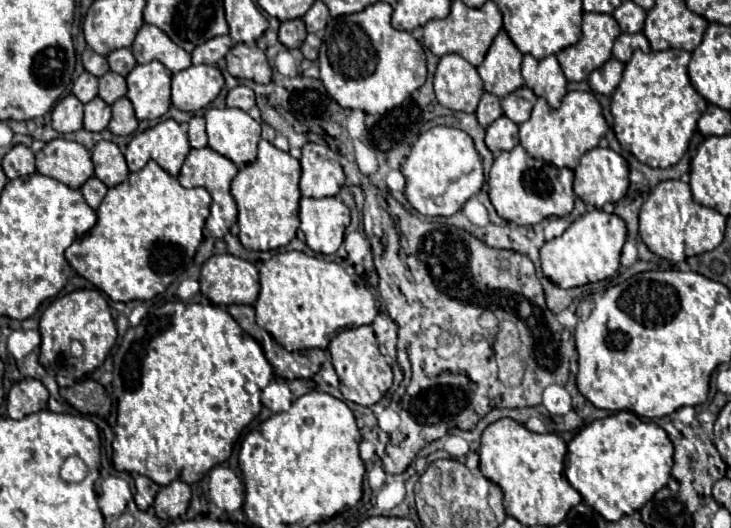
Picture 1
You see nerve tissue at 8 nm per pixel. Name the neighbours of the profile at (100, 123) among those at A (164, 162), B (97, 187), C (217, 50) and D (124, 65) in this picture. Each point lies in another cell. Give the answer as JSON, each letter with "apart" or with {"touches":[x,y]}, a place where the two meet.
{"A":"apart","B":"apart","C":"apart","D":"apart"}

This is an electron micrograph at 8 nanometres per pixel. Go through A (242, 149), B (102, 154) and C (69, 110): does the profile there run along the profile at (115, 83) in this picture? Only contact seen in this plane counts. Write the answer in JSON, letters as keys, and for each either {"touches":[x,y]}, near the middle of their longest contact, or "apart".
{"A":"apart","B":"apart","C":"apart"}

